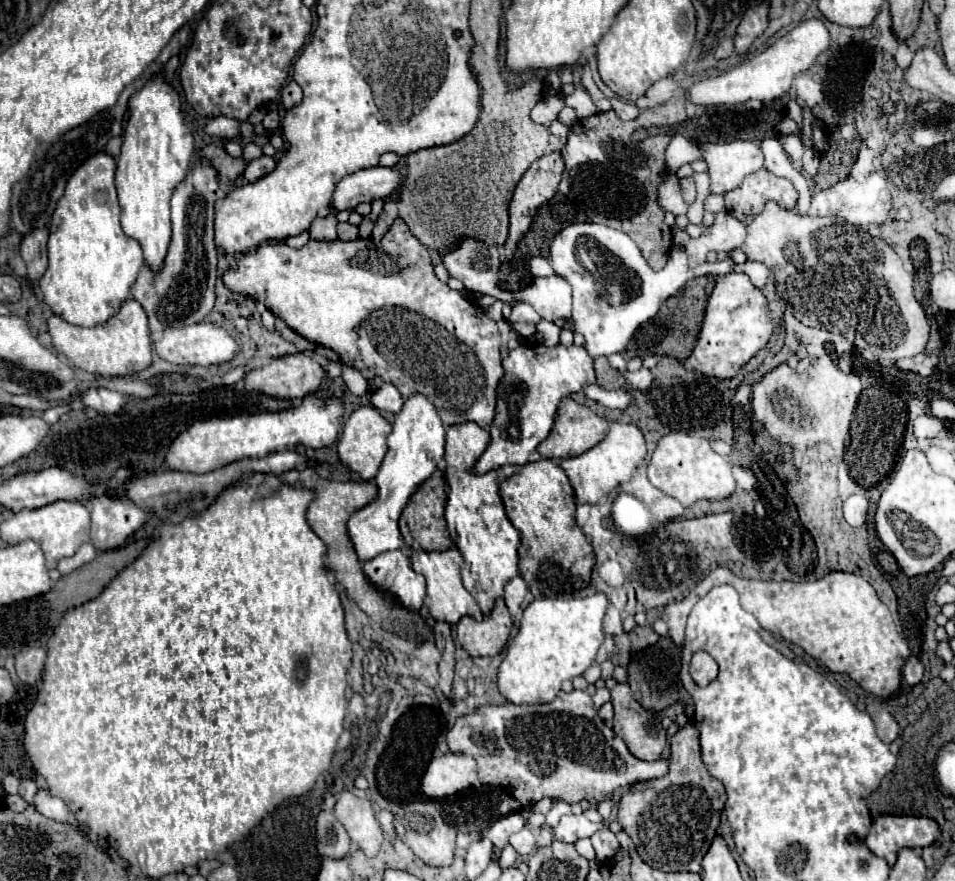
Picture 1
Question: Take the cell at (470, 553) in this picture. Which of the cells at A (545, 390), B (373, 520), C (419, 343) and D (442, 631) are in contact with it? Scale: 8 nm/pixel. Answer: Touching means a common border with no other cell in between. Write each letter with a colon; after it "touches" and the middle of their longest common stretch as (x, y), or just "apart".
A: touches (479, 456)
B: touches (444, 444)
C: touches (468, 421)
D: apart

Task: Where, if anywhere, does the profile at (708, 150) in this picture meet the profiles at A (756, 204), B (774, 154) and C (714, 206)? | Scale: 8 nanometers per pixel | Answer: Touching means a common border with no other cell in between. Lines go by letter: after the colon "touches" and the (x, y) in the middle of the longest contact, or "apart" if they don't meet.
A: touches (743, 178)
B: touches (763, 155)
C: touches (716, 194)

